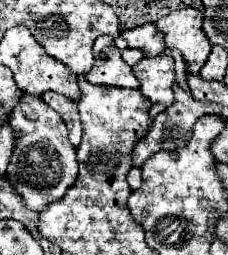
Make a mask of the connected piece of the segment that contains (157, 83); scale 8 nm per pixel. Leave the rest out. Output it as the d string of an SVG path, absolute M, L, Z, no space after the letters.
M171 55L145 57L137 65L133 65L133 73L141 81L139 91L143 93L143 97L147 97L151 103L173 103L175 71Z

